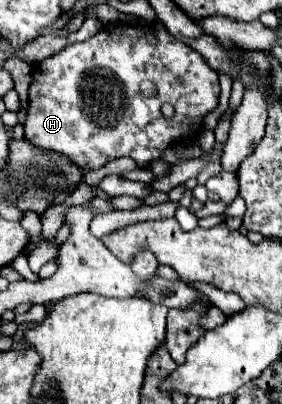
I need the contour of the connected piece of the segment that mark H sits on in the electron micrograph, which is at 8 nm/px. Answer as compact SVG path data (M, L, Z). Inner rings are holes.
M115 24L115 26L105 26L99 30L99 34L95 34L93 38L85 40L85 42L77 42L77 44L69 44L65 46L61 52L45 58L43 62L39 62L35 68L33 68L33 82L31 82L31 88L29 88L29 110L27 110L27 120L25 120L25 138L35 144L35 146L41 146L41 148L49 148L49 150L55 150L55 152L61 152L65 156L69 156L77 166L85 168L85 170L99 170L101 166L105 166L107 162L115 160L115 158L123 158L123 156L129 156L137 162L139 168L145 168L149 166L151 162L159 160L161 154L165 150L169 150L171 146L179 146L179 144L189 144L189 142L195 142L199 138L199 130L203 130L203 118L213 112L217 108L217 102L219 102L219 76L207 66L207 62L203 60L203 56L199 52L195 52L193 48L189 48L187 44L175 40L171 34L165 32L165 28L161 24L155 26L155 30L141 30L141 28L135 28L135 26L127 26L127 24ZM143 80L151 80L155 86L157 86L157 92L155 92L155 110L153 114L149 114L147 122L145 124L137 124L135 122L135 102L139 96L139 84ZM161 104L175 104L175 116L171 120L165 120L165 116L161 114L159 106Z

